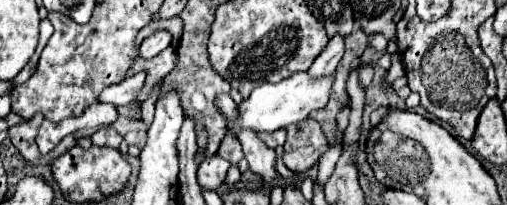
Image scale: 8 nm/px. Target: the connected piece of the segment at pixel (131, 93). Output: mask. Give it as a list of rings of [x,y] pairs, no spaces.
[[[138,73],[138,75],[130,77],[130,79],[120,81],[118,85],[106,87],[106,89],[102,91],[102,95],[98,95],[98,103],[110,103],[110,105],[116,105],[116,107],[128,105],[130,101],[136,99],[138,91],[142,89],[144,77],[146,77],[146,73],[142,73],[142,75]]]

